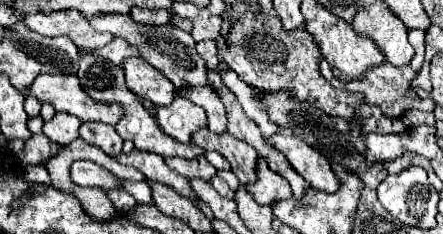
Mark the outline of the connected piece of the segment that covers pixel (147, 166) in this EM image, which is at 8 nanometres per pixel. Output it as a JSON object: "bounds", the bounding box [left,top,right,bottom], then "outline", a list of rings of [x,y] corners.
{"bounds":[117,150,195,200],"outline":[[[133,150],[131,154],[119,154],[117,160],[119,160],[121,164],[139,168],[149,180],[155,180],[155,182],[173,186],[173,188],[175,188],[181,196],[185,196],[185,198],[191,198],[191,200],[195,198],[195,192],[191,190],[189,180],[183,178],[183,176],[179,176],[179,174],[175,174],[175,170],[171,170],[159,154]]]}

